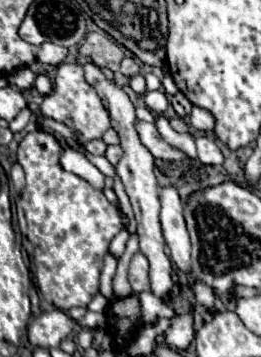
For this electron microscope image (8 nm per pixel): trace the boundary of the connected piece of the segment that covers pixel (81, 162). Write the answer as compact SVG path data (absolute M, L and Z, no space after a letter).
M65 147L63 153L61 153L59 163L61 163L61 167L63 167L65 171L71 171L71 173L83 177L85 181L89 181L93 187L103 189L103 173L101 173L83 153Z

